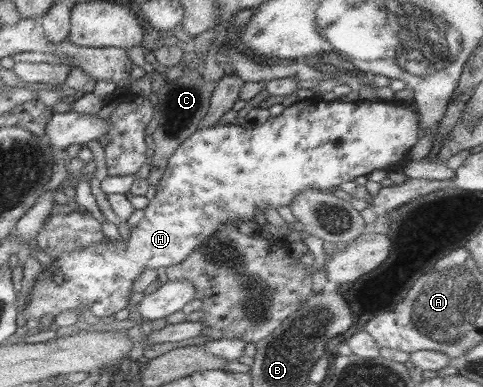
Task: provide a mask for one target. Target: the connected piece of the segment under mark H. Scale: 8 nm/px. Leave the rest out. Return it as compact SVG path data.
M355 97L347 99L336 99L333 101L325 102L323 98L305 98L294 103L289 107L285 107L282 114L278 116L270 116L265 123L255 128L244 128L243 126L235 125L233 123L228 125L217 124L215 126L209 126L207 128L198 128L191 136L188 136L178 147L177 150L171 155L167 168L156 186L156 195L151 199L148 205L144 208L142 213L144 218L141 219L137 226L131 229L131 235L129 236L129 242L111 241L107 238L104 242L89 247L83 247L82 250L75 252L63 252L54 261L55 270L61 272L65 277L62 284L56 284L53 280L52 272L44 270L38 275L37 281L28 294L26 304L24 304L24 311L19 311L25 315L25 318L34 319L40 321L45 316L57 317L57 315L72 311L84 311L88 309L93 317L108 320L116 313L120 313L122 309L125 309L129 305L130 296L134 282L138 279L145 269L163 269L171 267L183 262L187 259L187 256L194 252L206 239L218 232L223 225L227 223L235 223L239 226L244 221L255 220L255 213L261 209L265 212L268 208L279 208L279 206L291 206L291 201L295 199L297 193L303 191L303 189L317 189L327 190L331 192L338 188L339 185L354 181L357 176L366 176L371 174L373 170L391 170L394 168L401 169L407 164L407 156L411 152L411 148L417 144L419 136L419 118L417 118L417 111L409 105L407 102L399 103L395 101L388 102L387 100L379 101L360 101Z

